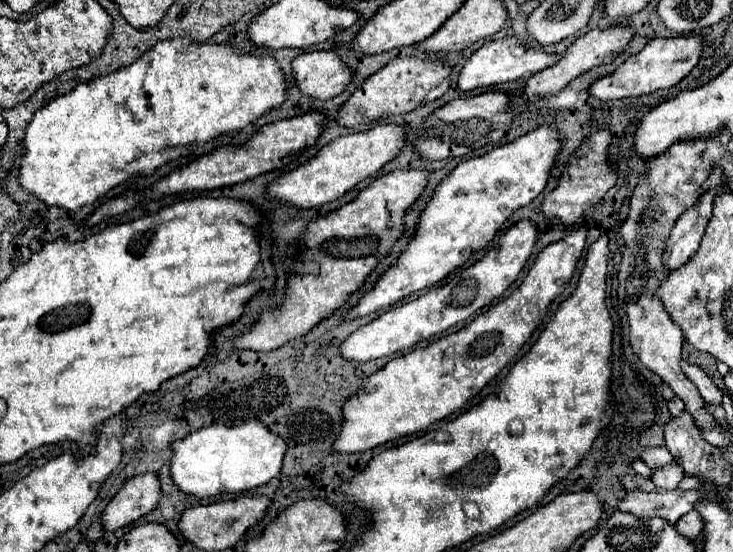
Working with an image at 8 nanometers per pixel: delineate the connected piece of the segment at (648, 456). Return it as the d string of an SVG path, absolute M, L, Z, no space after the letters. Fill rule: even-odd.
M648 448L648 450L644 450L644 452L642 452L642 460L646 462L646 466L658 468L658 466L670 464L674 458L670 456L668 448Z

